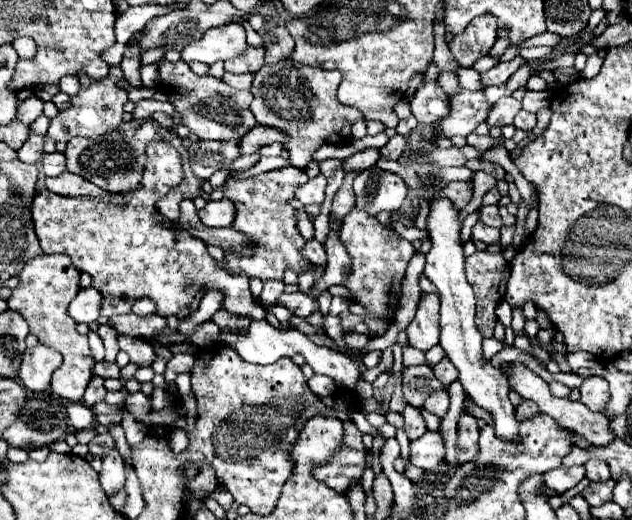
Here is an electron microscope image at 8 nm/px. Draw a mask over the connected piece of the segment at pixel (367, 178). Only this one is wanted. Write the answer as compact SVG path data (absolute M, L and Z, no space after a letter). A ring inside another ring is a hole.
M366 169L354 181L356 209L364 209L370 215L380 211L396 211L406 199L406 183L402 177L390 171Z

